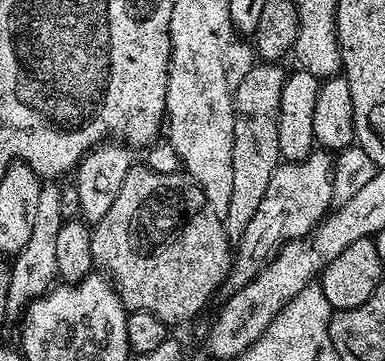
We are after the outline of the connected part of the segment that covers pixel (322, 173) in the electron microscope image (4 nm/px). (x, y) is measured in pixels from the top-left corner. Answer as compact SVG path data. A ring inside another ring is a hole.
M313 151L301 161L284 161L274 171L274 175L270 175L266 195L254 219L250 219L246 231L242 231L239 241L235 242L232 264L228 267L228 277L222 286L225 294L236 293L246 287L246 283L253 281L280 254L281 247L308 236L324 220L334 205L333 164L331 152Z

